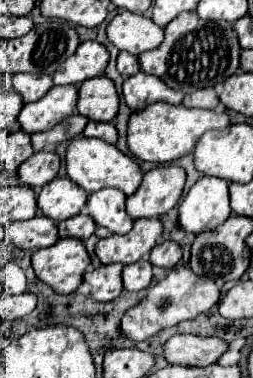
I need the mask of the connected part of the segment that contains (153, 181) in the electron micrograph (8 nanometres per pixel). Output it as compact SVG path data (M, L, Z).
M162 165L144 175L142 185L126 197L126 211L132 219L160 217L170 211L184 189L186 171L176 165Z

